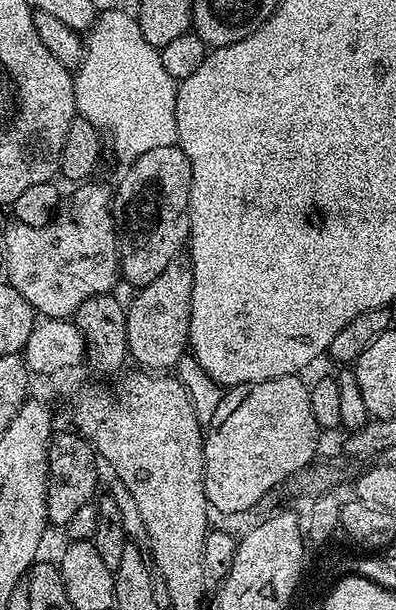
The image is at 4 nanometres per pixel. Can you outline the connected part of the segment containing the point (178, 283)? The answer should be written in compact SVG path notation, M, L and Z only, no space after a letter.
M179 256L175 260L171 260L171 264L167 264L167 268L163 268L163 272L159 272L159 276L155 276L155 280L151 280L151 284L140 287L136 291L137 294L133 298L133 303L128 303L125 315L127 316L127 344L129 345L127 354L130 359L133 358L138 362L140 369L145 372L169 372L172 371L172 366L180 360L181 357L186 357L189 350L189 329L191 328L191 292L195 284L195 276L193 275L193 265L189 263L188 257Z

